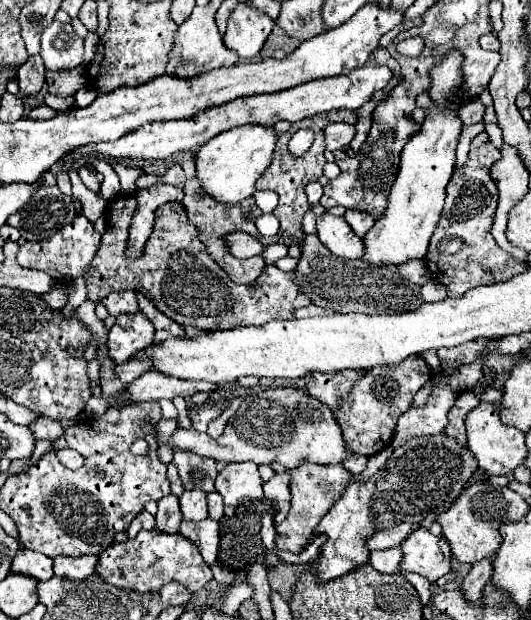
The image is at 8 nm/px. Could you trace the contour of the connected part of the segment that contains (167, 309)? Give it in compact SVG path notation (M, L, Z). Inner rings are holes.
M116 194L108 202L106 234L102 236L102 244L90 270L84 274L88 300L98 304L110 292L142 292L162 314L180 326L194 326L202 330L230 330L236 326L262 326L268 320L292 320L294 310L310 304L310 298L304 296L296 284L296 274L282 272L276 266L264 268L258 278L258 288L234 284L208 256L204 244L198 240L196 228L186 218L184 208L172 202L156 210L154 232L146 242L142 258L128 260L124 250L134 210L136 198L128 198L128 194Z

